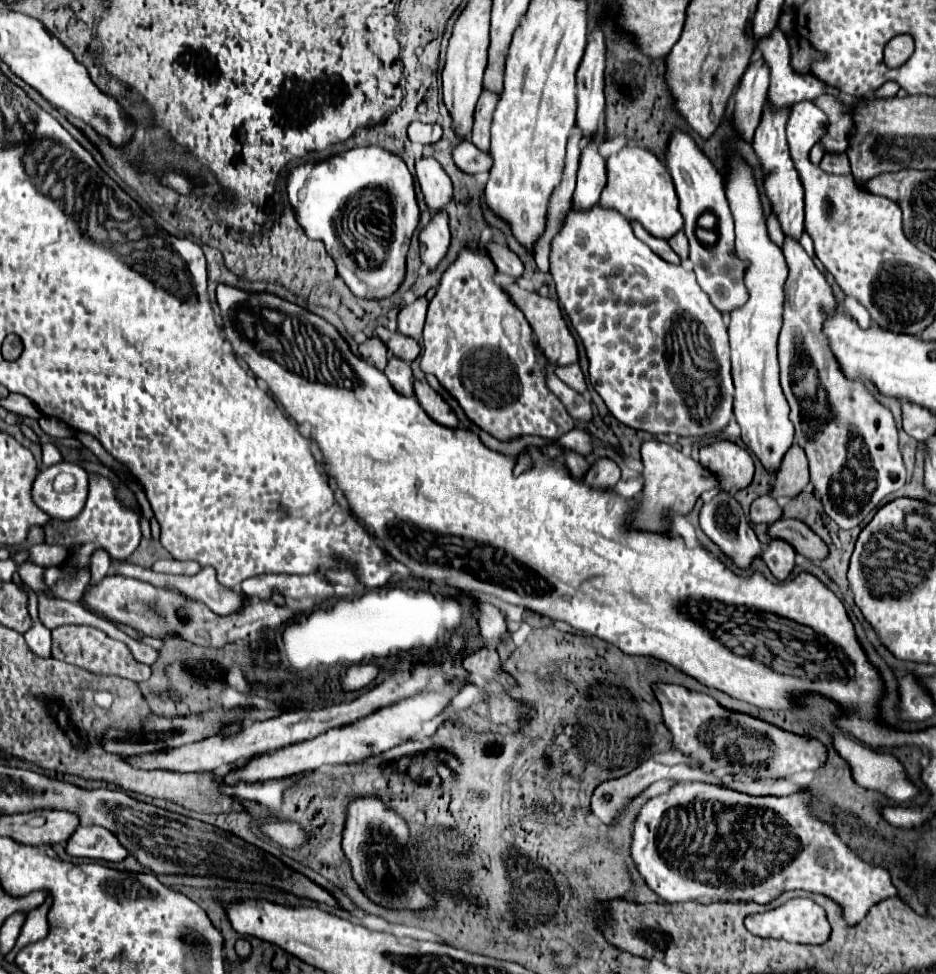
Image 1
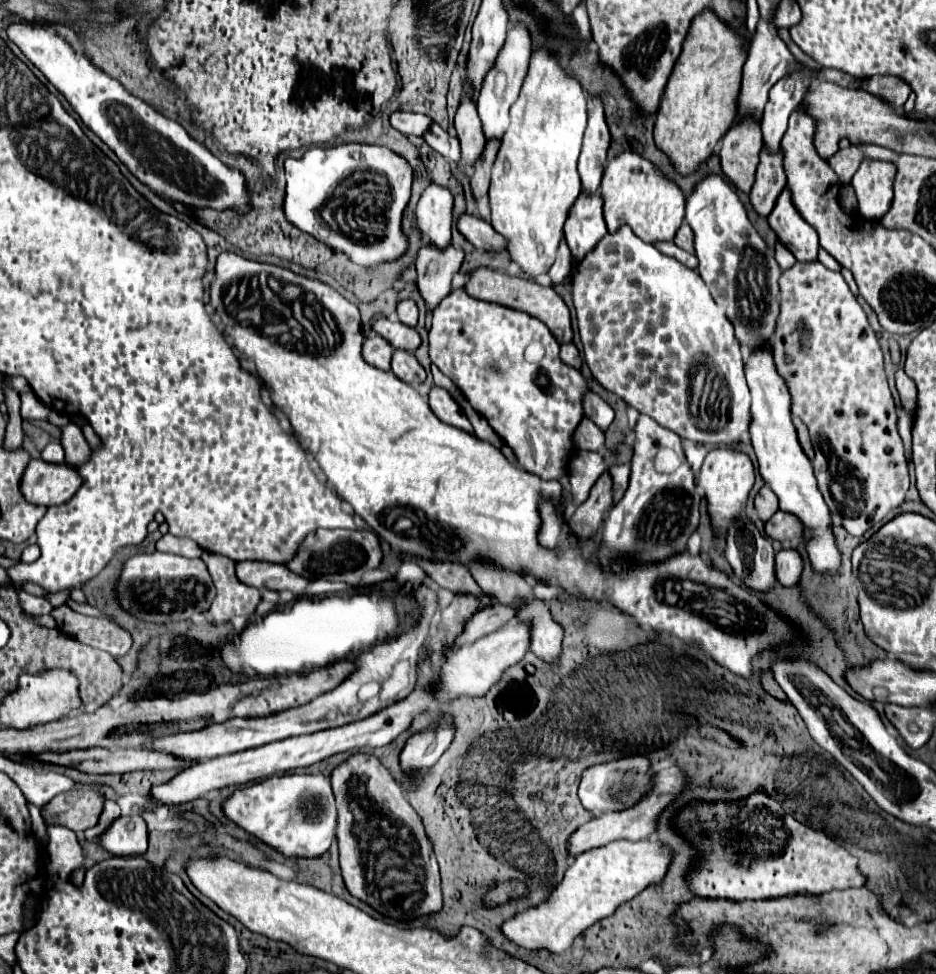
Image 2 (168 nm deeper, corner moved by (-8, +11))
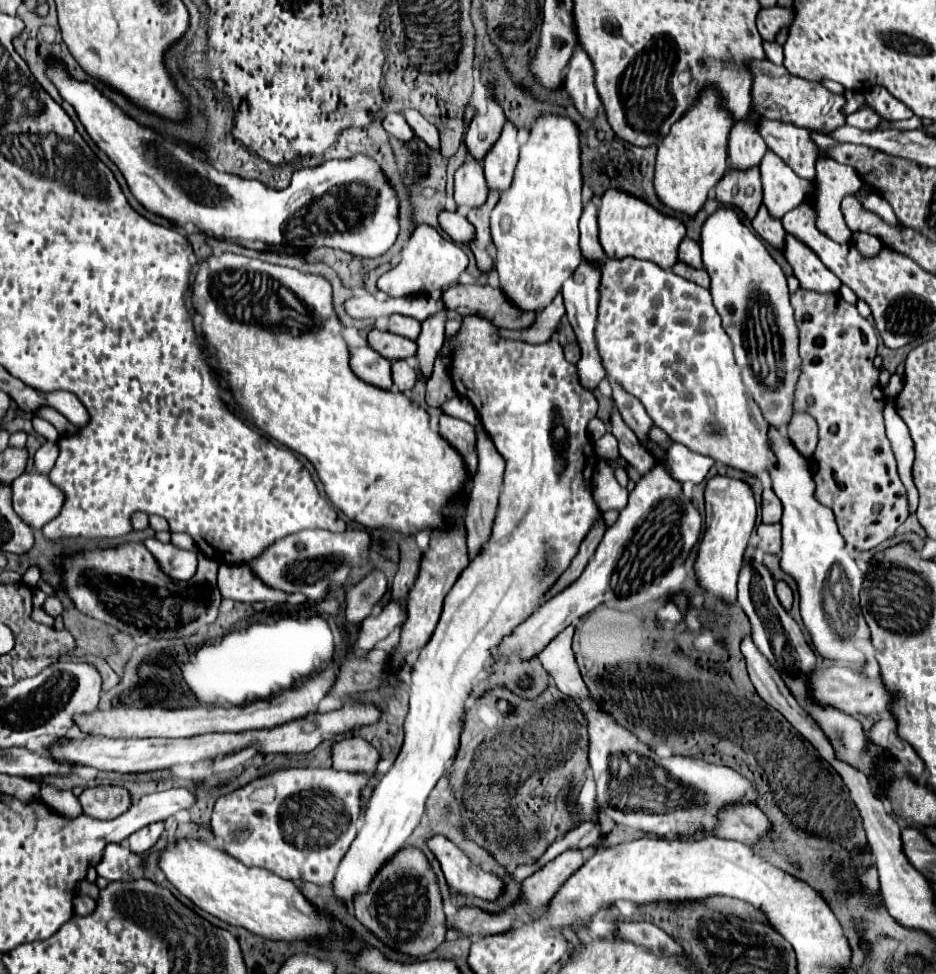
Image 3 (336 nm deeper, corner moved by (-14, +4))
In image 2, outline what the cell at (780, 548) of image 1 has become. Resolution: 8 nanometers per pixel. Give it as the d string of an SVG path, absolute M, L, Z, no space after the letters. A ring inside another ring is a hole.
M782 549L776 553L776 579L782 585L790 587L798 583L802 569L804 569L804 561L796 549Z

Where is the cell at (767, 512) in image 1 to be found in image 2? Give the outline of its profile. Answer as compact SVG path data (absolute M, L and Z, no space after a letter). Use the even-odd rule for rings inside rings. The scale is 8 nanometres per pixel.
M764 485L764 487L758 491L758 495L756 495L756 499L754 499L754 505L756 505L758 517L760 517L762 521L768 521L768 519L778 511L778 497L774 495L774 491L772 491L768 485Z

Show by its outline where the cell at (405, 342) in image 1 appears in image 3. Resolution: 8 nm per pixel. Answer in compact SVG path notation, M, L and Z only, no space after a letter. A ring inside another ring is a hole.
M370 330L368 344L386 360L404 360L404 358L414 356L414 352L416 352L416 342L412 342L404 336L398 336L398 334L388 334L388 332Z

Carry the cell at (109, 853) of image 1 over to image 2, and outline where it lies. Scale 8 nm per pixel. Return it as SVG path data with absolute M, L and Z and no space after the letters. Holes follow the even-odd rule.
M120 815L112 825L96 837L98 845L120 857L144 855L148 847L146 821L140 815Z

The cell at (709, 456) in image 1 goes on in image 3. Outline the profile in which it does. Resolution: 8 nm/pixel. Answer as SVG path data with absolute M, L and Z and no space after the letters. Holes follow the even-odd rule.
M714 476L708 480L704 534L698 544L694 572L700 588L712 592L728 606L736 602L736 584L742 568L744 546L748 544L754 522L756 522L756 502L752 496L752 488L746 482L728 476Z

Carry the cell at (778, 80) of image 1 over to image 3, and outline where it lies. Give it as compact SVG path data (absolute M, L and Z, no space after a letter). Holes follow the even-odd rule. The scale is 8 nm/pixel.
M766 152L760 164L762 178L762 204L768 208L772 218L782 218L792 208L800 206L812 196L812 182L798 178L792 168L784 166L780 158Z

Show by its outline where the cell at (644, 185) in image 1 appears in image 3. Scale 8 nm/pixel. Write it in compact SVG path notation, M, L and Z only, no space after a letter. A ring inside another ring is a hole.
M608 190L598 208L598 232L600 232L600 244L608 258L622 260L626 256L650 260L656 262L660 268L668 270L678 262L678 244L686 234L686 228L680 220L668 218L648 206L646 202L622 194L620 190Z

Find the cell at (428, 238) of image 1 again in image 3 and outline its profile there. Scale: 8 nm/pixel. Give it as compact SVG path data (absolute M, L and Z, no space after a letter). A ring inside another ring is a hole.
M440 308L438 314L434 314L432 318L428 318L422 324L422 332L416 340L416 360L418 360L418 374L422 376L422 380L428 380L436 362L436 356L442 348L442 340L444 340L444 322L446 322L448 312L444 308Z

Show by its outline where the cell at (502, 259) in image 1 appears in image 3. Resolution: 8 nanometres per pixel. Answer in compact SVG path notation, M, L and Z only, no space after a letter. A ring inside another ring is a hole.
M442 210L438 214L438 224L458 244L466 244L468 240L472 240L472 224L466 220L462 212Z

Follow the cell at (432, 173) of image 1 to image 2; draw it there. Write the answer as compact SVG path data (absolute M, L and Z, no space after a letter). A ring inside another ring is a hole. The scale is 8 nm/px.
M430 181L422 193L416 209L416 225L428 243L436 247L446 247L450 243L450 229L454 223L454 195L448 185Z

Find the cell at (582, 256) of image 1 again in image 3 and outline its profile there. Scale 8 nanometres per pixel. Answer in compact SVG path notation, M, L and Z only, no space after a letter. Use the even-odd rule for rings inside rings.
M608 260L600 280L596 340L604 370L630 394L640 398L654 424L674 442L750 476L770 472L778 464L768 446L768 422L764 422L760 408L752 402L752 396L740 378L740 368L732 354L732 342L720 324L720 316L708 290L672 274L670 270L660 270L660 266L648 260Z

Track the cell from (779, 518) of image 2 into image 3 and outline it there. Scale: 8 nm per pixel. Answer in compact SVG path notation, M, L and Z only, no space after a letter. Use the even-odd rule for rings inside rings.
M760 524L757 527L758 548L768 552L768 554L780 554L780 524Z

